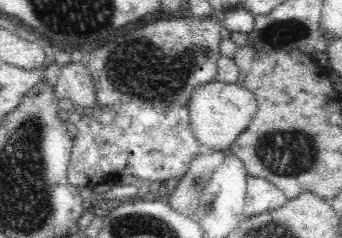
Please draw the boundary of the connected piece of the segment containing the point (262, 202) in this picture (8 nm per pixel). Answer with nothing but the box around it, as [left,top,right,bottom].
[245,174,288,216]

